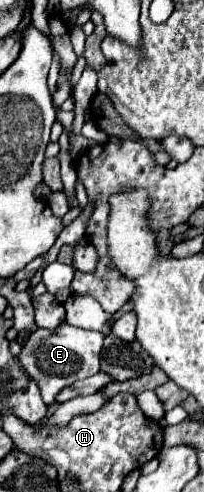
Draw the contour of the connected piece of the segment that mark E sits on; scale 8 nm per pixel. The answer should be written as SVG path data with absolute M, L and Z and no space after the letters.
M61 321L55 329L35 329L25 339L19 361L29 373L33 381L79 381L95 375L101 369L101 351L103 345L103 333L79 329L69 325L67 321Z

